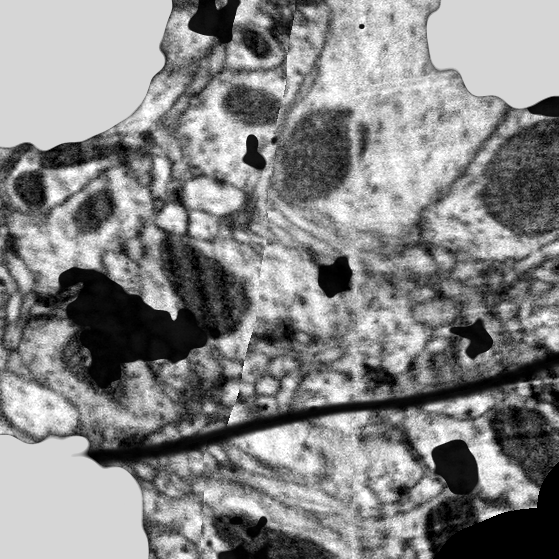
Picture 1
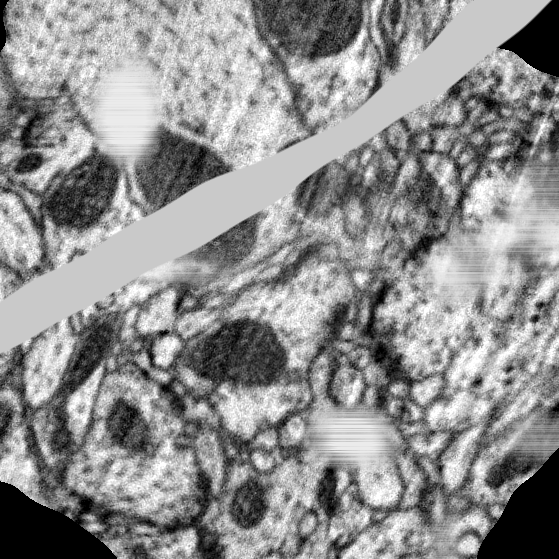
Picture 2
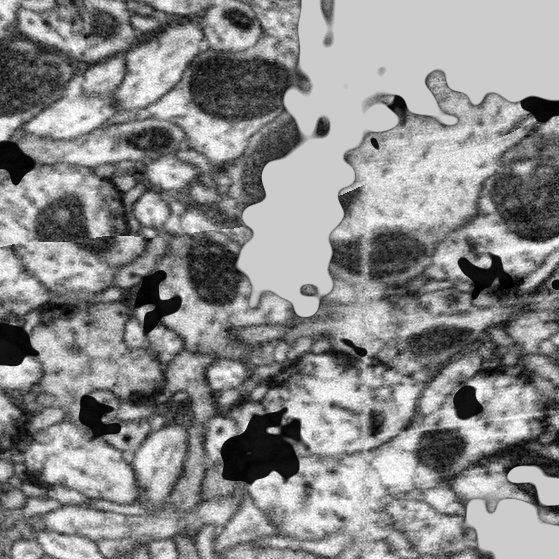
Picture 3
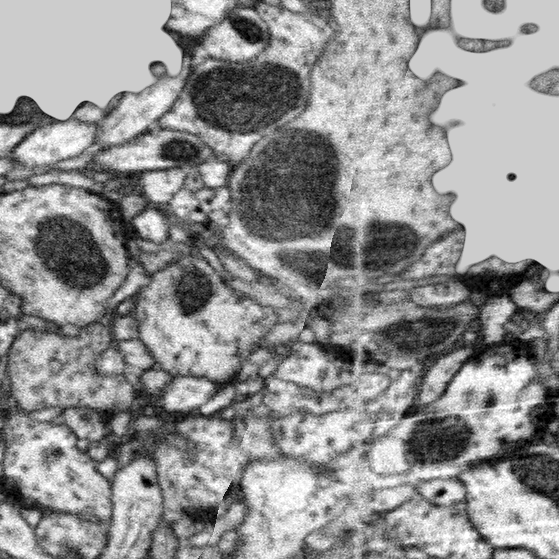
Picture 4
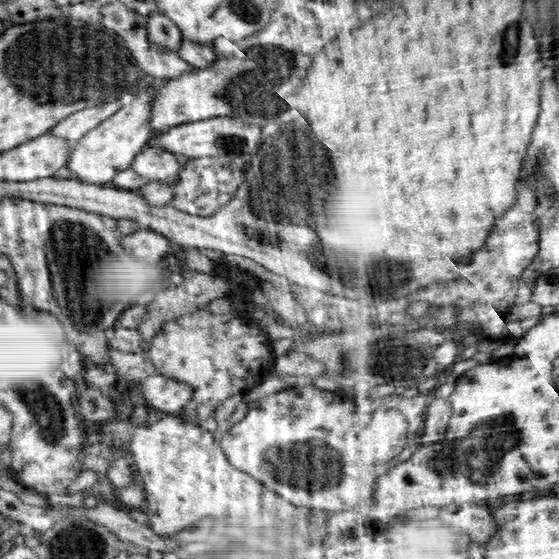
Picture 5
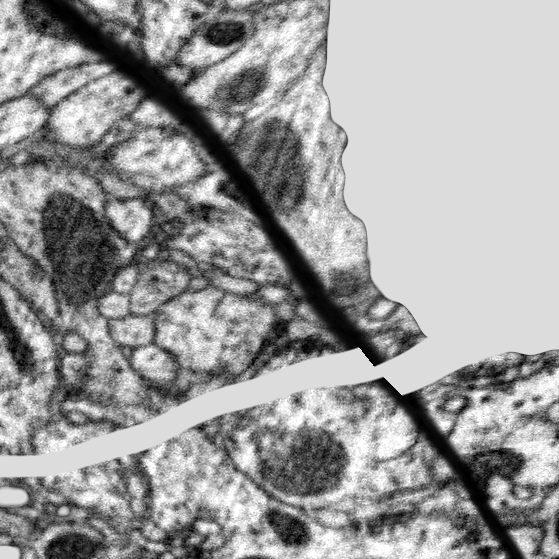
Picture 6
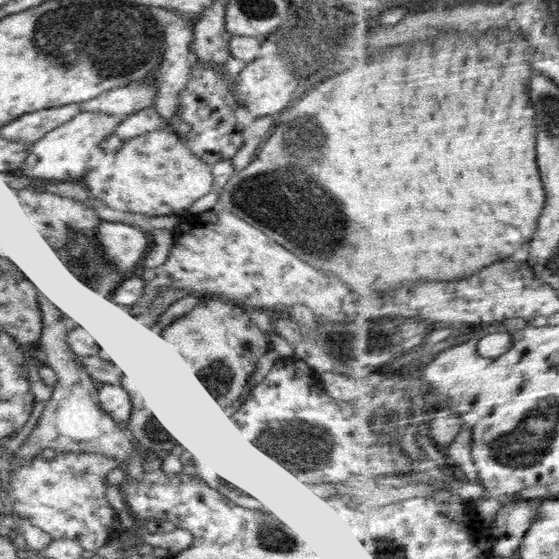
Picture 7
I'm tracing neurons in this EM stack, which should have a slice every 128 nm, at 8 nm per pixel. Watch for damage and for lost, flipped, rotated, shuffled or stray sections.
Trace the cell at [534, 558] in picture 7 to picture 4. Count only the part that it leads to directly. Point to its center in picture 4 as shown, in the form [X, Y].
[538, 498]

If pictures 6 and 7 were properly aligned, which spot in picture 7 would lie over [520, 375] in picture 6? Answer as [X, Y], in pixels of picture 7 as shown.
[555, 313]

